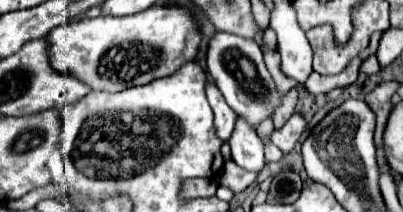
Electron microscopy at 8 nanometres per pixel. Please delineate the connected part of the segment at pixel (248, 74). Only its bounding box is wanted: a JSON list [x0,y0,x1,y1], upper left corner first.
[206,33,282,129]

